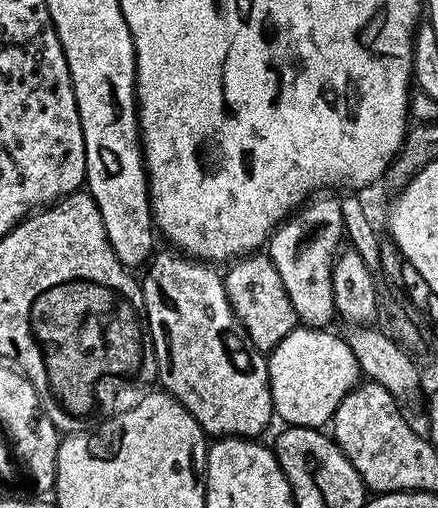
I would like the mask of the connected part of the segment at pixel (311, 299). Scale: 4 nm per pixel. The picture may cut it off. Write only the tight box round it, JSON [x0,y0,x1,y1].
[267,194,345,329]

